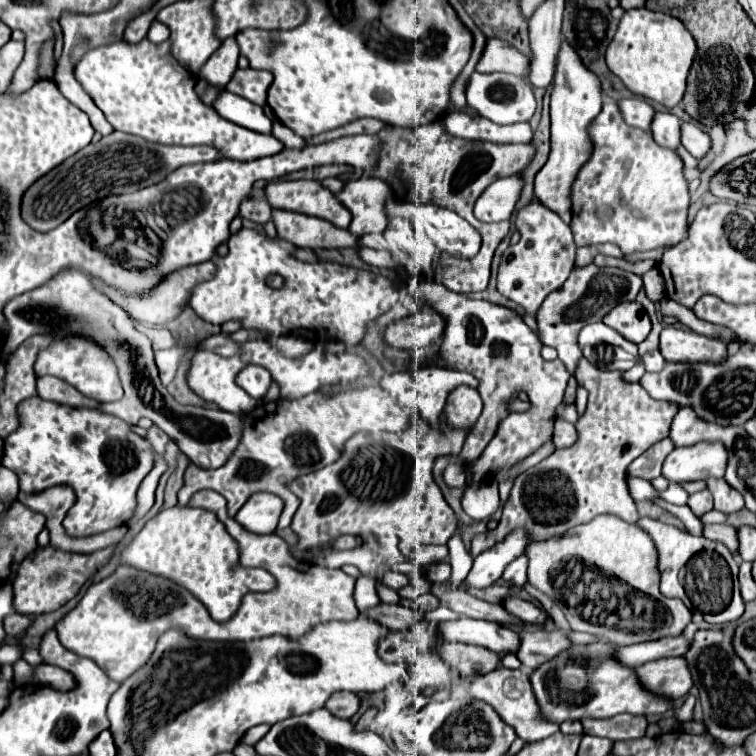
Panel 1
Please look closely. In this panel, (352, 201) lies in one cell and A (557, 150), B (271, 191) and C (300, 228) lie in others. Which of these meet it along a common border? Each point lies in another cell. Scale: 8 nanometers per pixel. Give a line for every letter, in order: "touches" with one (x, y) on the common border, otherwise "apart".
A: apart
B: touches (345, 207)
C: touches (352, 233)

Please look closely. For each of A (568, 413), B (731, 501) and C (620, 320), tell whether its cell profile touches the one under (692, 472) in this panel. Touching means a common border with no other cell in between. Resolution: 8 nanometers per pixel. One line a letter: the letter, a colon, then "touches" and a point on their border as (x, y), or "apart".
A: apart
B: touches (714, 477)
C: apart

